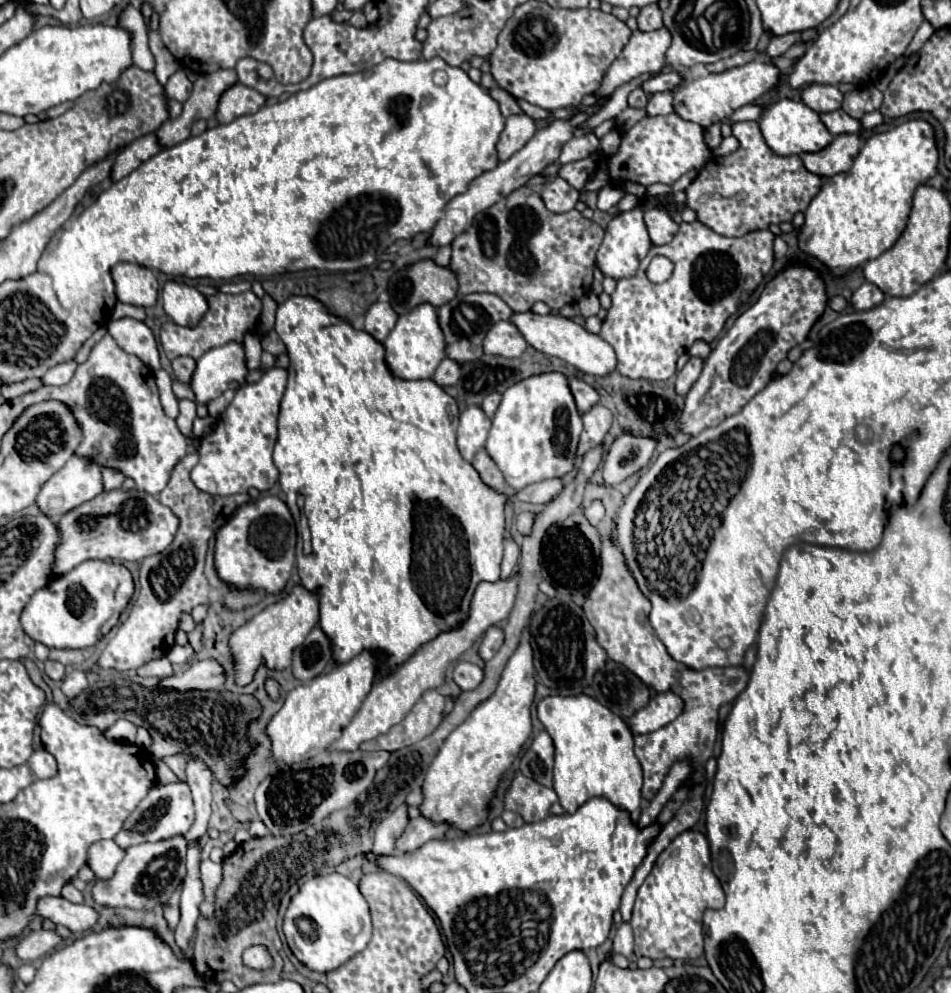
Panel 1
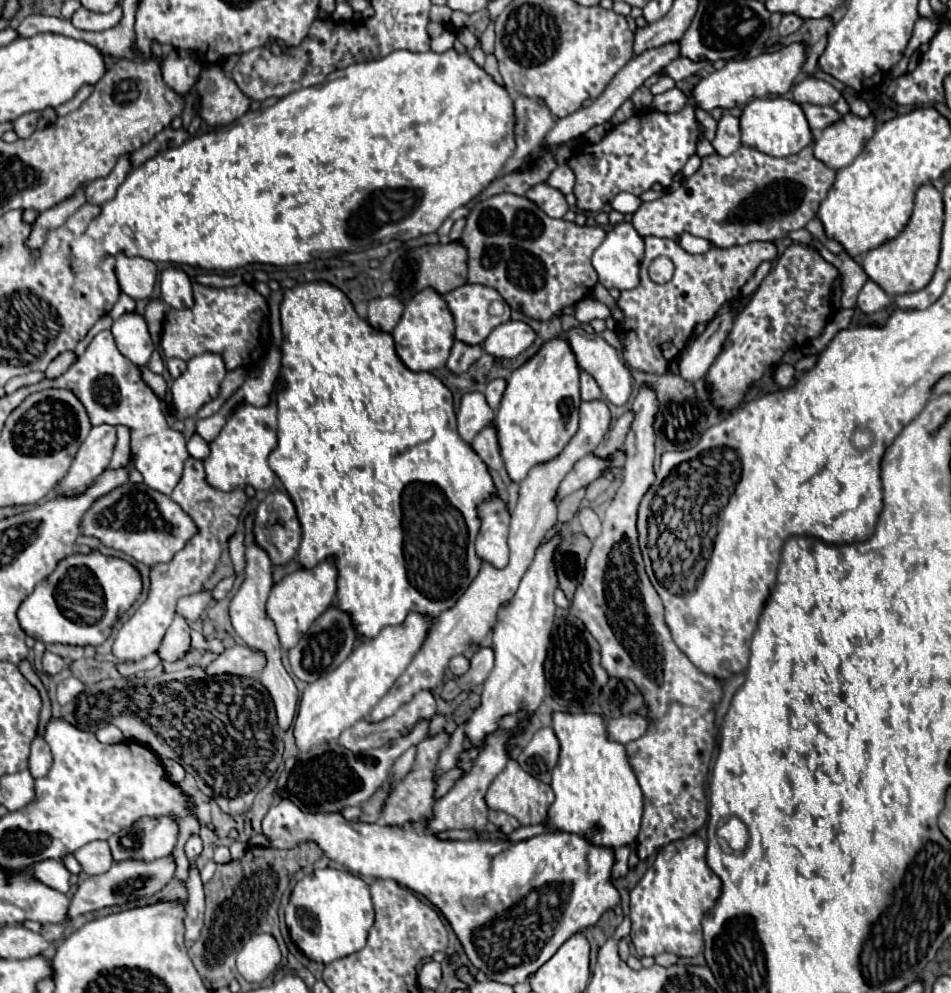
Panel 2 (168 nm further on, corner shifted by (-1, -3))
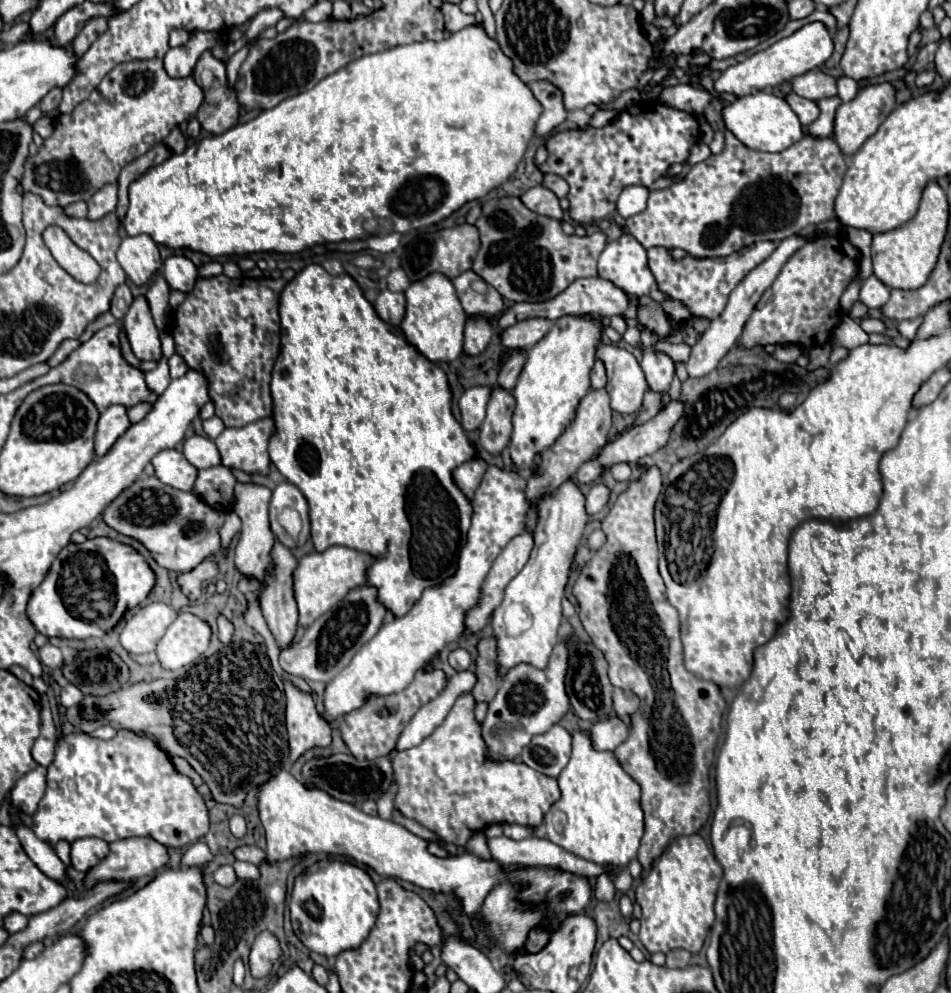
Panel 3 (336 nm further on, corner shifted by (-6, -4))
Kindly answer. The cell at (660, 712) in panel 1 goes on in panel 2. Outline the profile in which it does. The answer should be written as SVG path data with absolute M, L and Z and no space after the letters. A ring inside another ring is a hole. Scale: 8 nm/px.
M621 715L617 719L607 719L607 737L617 743L629 743L639 739L647 729L647 719L643 715Z

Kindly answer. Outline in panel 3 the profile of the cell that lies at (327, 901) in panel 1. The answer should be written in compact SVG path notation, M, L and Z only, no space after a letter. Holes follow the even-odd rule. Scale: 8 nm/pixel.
M316 862L294 882L290 916L294 926L306 936L308 950L324 956L338 956L344 950L358 948L368 938L378 916L376 886L368 872L352 862Z

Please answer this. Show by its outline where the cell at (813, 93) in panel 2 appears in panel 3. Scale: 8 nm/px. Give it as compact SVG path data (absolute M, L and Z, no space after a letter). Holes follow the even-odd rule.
M810 70L798 78L792 80L792 86L794 86L794 92L802 98L808 98L808 100L822 100L822 98L830 98L830 96L836 96L836 80L820 70Z

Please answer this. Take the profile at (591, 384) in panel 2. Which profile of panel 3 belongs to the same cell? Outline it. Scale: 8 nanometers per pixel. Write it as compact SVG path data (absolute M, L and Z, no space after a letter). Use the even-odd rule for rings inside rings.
M596 360L594 368L592 368L590 382L592 382L592 390L600 390L606 386L606 372L604 372L604 364L600 360Z

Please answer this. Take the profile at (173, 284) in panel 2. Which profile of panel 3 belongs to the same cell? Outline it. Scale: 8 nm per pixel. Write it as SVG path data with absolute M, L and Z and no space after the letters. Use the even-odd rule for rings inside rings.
M170 256L166 262L164 262L164 270L162 270L168 286L172 290L178 290L178 292L192 292L196 280L198 280L198 272L196 272L196 266L184 258L184 256Z

